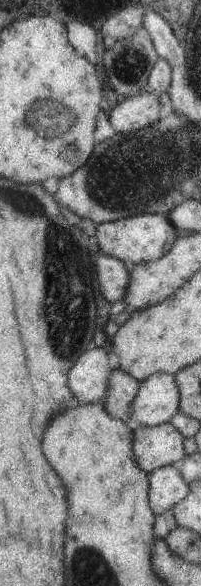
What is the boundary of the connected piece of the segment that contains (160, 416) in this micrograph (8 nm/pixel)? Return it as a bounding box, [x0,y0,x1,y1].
[128,373,178,427]

